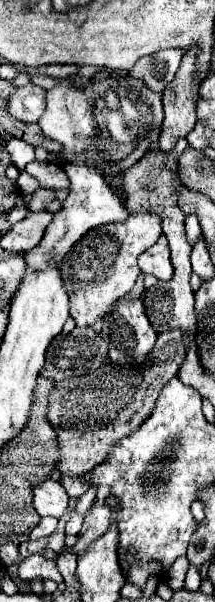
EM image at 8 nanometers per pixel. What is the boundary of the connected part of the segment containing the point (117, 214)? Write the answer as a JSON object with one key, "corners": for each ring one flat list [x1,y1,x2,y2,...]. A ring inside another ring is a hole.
{"corners":[[79,157,75,163,65,165,65,173,71,181,71,191,69,191,67,199,63,201,63,207,53,215,53,221,45,229,41,243,25,255,25,259,29,261,29,265,33,269,45,269,53,257,59,261,75,245,75,241,89,229,105,225,105,223,123,221,129,215,123,205,123,199,119,199,115,195,115,191,103,181,103,177,99,173,95,173,93,169,89,169,85,165,85,157]]}

